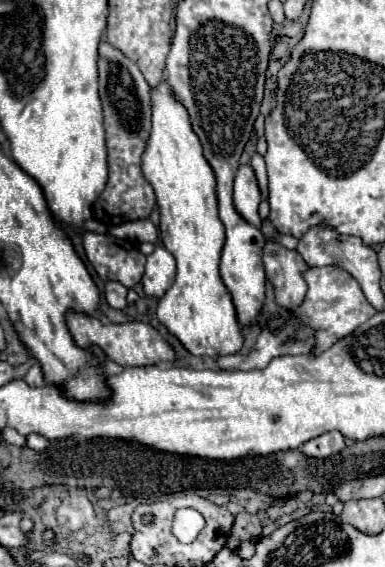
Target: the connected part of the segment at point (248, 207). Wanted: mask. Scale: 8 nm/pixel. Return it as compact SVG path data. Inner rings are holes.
M241 164L235 176L235 194L233 194L233 202L237 212L251 224L255 224L257 228L261 226L261 218L257 214L257 206L261 202L261 192L257 186L257 178L255 172L249 164Z

